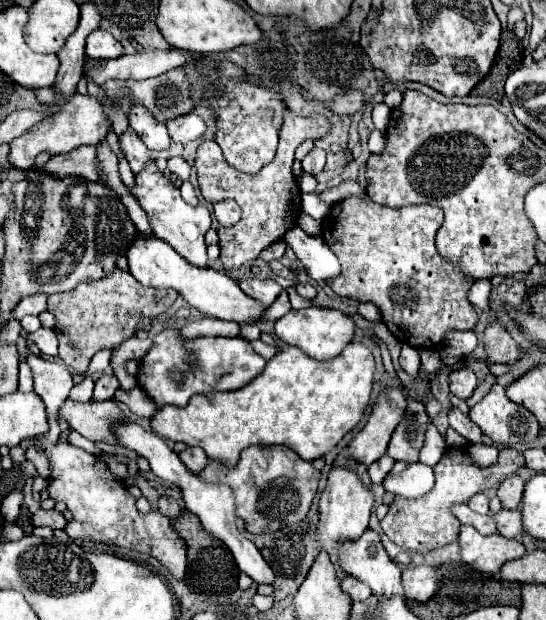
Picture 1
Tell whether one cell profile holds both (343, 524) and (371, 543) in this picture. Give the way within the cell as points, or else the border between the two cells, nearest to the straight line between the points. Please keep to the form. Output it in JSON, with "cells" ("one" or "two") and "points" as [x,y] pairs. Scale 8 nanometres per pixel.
{"cells":"two","points":[[348,575],[341,567],[341,560],[338,557],[338,543],[359,539],[359,536],[362,536],[368,527]]}

